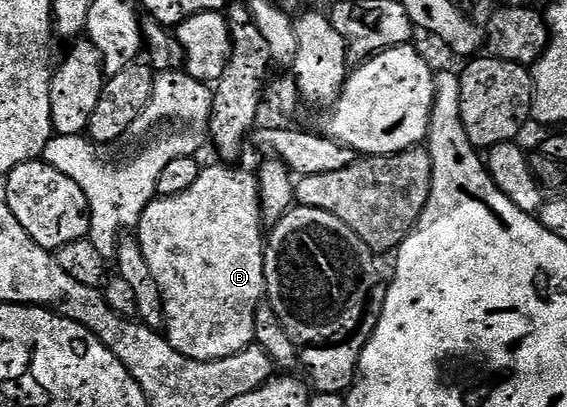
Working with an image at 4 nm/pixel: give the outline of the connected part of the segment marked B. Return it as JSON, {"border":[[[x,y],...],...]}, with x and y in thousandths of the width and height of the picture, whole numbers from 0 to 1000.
{"border":[[[423,405],[386,408],[362,408],[353,423],[349,445],[342,445],[342,455],[335,455],[335,464],[328,464],[328,474],[321,474],[319,479],[293,479],[270,489],[268,501],[250,523],[243,560],[247,609],[265,651],[268,686],[279,690],[279,710],[289,742],[287,811],[293,816],[293,828],[300,838],[300,848],[307,848],[307,857],[314,857],[314,867],[321,867],[328,877],[347,882],[349,887],[377,887],[392,877],[406,877],[427,857],[446,850],[451,828],[448,818],[448,779],[451,776],[451,762],[469,725],[466,713],[469,548],[462,536],[459,514],[459,442],[446,423],[443,430],[441,423],[429,420]]]}

